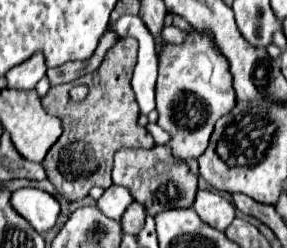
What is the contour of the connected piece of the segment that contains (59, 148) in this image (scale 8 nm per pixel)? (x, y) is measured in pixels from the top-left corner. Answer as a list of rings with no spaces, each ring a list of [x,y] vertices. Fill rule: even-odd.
[[[134,38],[118,40],[104,56],[100,68],[90,72],[76,82],[62,84],[50,88],[46,94],[46,102],[42,98],[42,106],[48,114],[62,120],[62,136],[56,144],[48,150],[42,166],[48,174],[48,180],[66,200],[80,200],[88,196],[92,186],[108,188],[112,184],[110,170],[112,170],[112,156],[120,148],[152,148],[154,140],[146,128],[138,126],[138,104],[134,100],[134,92],[130,92],[130,76],[136,64],[136,50],[138,42]],[[86,84],[88,96],[82,102],[74,102],[68,96],[68,86]]]

